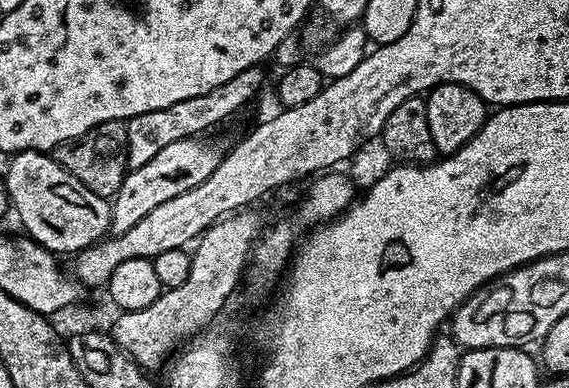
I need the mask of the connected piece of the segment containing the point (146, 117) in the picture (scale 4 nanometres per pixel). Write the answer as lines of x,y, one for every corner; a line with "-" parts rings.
261,65
240,72
240,76
232,76
228,84
220,84
220,88
212,88
212,92
204,92
204,96
192,96
189,100
180,100
169,108
156,108
156,112
140,112
140,116
132,116
126,122
128,132
128,164
127,171
135,170
148,164
156,152
161,152
167,144
175,140
196,138
205,135
205,130
226,122
241,106
246,105
262,86

